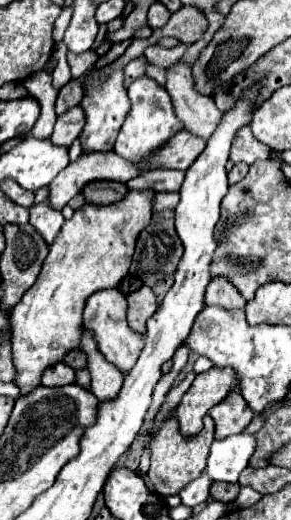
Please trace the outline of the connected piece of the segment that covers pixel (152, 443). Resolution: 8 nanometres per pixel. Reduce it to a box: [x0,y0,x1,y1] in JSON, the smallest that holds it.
[147,416,213,498]

